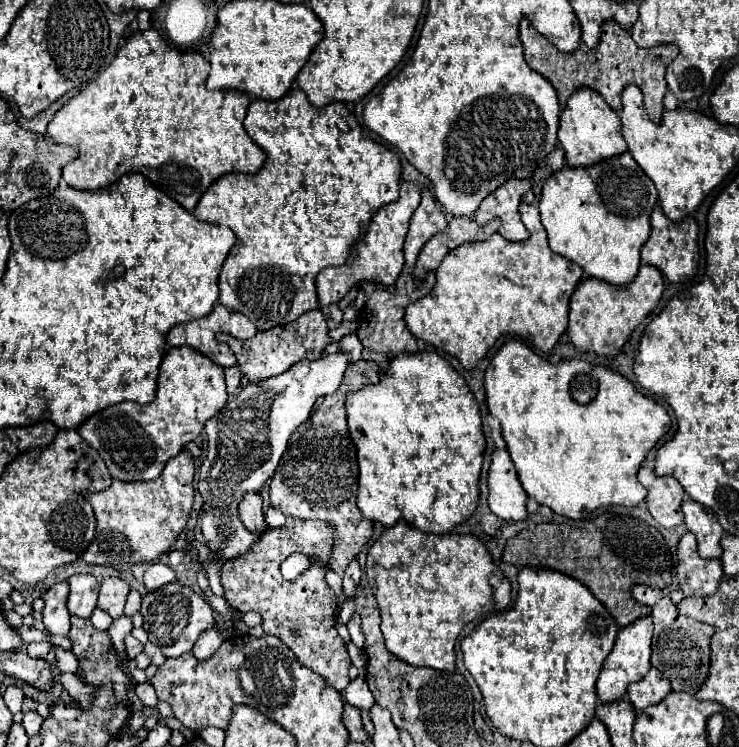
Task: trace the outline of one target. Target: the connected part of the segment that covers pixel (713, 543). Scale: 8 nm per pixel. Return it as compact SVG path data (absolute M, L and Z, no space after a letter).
M695 500L683 502L683 514L687 530L695 534L699 542L699 556L707 560L721 558L721 546L719 540L723 536L723 528L715 518L709 518L705 508Z

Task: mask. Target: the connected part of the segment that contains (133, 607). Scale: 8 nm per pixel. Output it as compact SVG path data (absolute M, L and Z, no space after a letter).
M131 590L125 604L125 616L135 616L141 610L141 594L137 590Z

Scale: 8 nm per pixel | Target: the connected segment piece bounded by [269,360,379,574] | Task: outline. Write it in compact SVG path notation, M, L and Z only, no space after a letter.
M359 360L353 362L339 390L333 396L323 396L315 402L309 420L305 426L299 426L289 440L287 452L271 478L271 506L281 510L285 516L301 518L301 520L323 520L335 528L335 544L331 550L331 562L327 568L343 574L349 562L361 552L361 548L373 536L373 522L365 520L361 510L355 504L357 498L357 450L351 440L345 416L345 394L351 390L361 390L367 384L379 382L379 368L375 362Z

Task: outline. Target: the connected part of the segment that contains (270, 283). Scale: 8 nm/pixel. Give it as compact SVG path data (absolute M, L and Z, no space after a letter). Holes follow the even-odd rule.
M293 88L281 100L253 100L247 108L243 128L265 150L265 166L257 174L221 176L201 196L193 214L203 222L227 224L235 232L237 242L219 276L219 304L245 314L263 332L293 322L297 308L319 308L315 276L327 266L345 264L353 244L361 238L361 230L365 234L375 212L399 196L401 164L397 154L375 142L371 132L341 102L315 108L301 88ZM341 118L349 124L349 132L337 128L337 120Z

